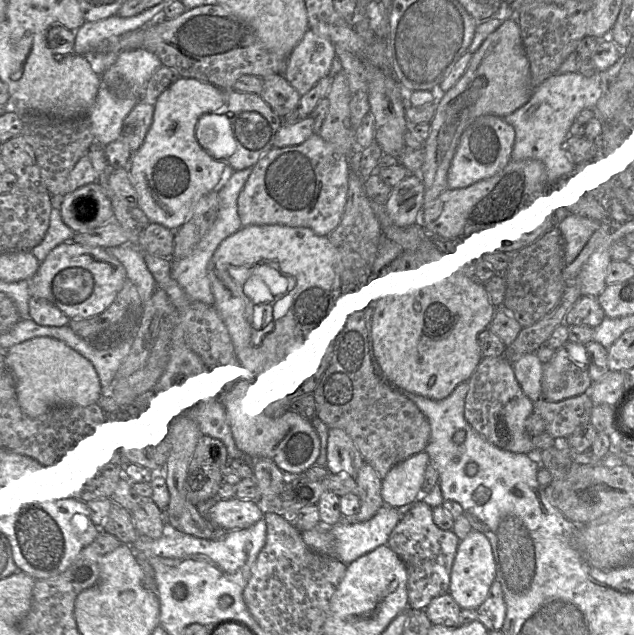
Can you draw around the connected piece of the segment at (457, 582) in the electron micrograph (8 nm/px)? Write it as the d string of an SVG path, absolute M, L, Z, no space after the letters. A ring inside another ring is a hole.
M472 529L469 534L459 542L453 562L449 593L461 609L477 609L487 598L491 585L496 579L496 564L488 538Z

